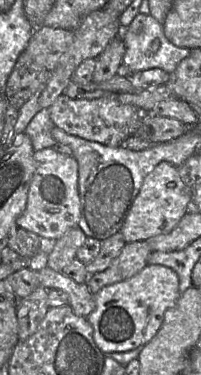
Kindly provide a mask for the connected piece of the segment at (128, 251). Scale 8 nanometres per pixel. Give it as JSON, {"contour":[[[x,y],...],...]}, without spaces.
{"contour":[[[145,241],[126,243],[105,271],[89,275],[86,284],[90,292],[95,295],[106,286],[130,279],[148,265],[151,253],[152,250]]]}

